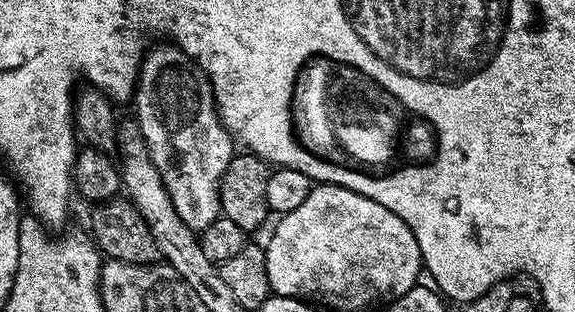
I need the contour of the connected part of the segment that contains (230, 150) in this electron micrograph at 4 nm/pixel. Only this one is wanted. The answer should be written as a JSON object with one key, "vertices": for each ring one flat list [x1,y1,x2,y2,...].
{"vertices":[[158,44,143,57,142,68,138,72,136,89,132,99,132,107,138,113,137,126,147,144,152,158,171,197,172,205,184,224,195,232,208,229,218,218,223,217,220,192,221,178,236,155,235,139,230,137,218,116,218,105,214,103,214,89,200,69,179,46]]}

